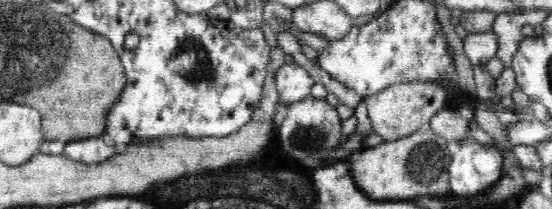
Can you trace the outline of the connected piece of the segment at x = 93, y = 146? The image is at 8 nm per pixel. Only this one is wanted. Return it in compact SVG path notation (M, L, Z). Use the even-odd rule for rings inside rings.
M101 135L67 142L63 155L81 163L99 163L115 156L115 153L115 147L106 145Z

